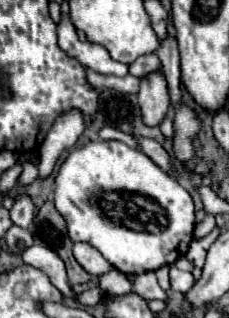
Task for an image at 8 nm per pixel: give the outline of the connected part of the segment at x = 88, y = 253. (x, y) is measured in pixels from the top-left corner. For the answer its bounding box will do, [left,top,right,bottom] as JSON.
[74,242,112,276]

